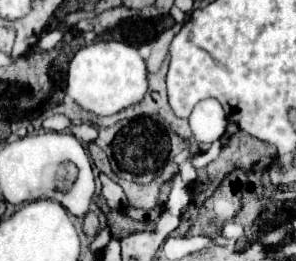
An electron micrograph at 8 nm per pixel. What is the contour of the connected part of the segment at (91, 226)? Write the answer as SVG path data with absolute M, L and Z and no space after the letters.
M87 213L83 221L83 233L93 237L97 231L99 231L99 217L95 213Z

